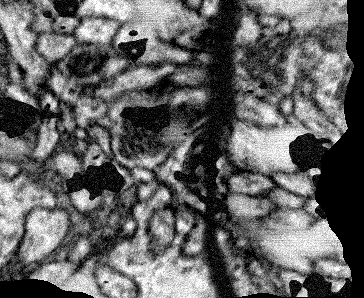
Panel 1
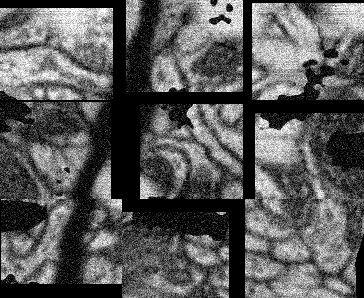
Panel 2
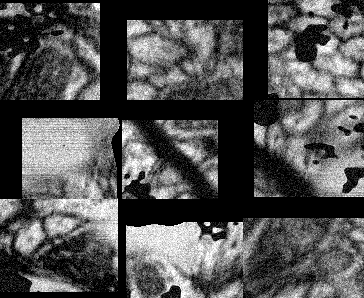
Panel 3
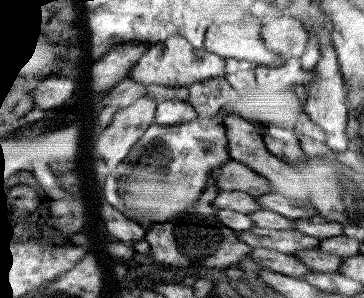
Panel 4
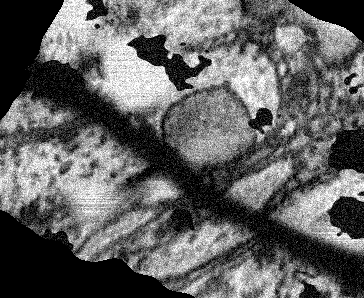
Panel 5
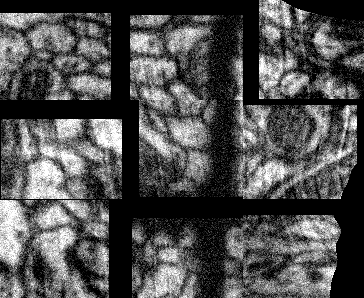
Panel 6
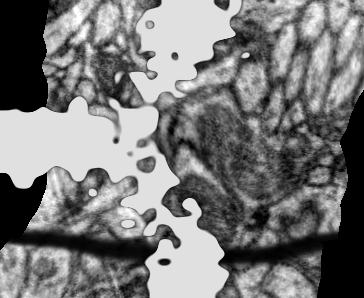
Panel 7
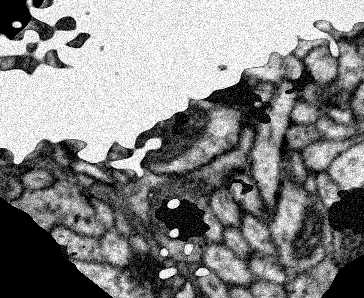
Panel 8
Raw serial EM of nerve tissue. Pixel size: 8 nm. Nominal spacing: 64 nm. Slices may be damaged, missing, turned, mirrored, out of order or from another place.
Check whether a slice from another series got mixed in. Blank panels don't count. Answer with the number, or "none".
5

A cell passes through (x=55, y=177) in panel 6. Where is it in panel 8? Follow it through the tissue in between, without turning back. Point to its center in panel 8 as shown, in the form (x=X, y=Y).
(x=352, y=170)

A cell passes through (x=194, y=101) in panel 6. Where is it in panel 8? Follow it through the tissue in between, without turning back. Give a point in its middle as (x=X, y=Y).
(x=222, y=205)

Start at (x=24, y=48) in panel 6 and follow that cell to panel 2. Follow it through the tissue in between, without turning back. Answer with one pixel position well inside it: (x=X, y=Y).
(x=327, y=228)

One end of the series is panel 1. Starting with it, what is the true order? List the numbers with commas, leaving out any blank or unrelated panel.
1, 3, 7, 2, 8, 4, 6

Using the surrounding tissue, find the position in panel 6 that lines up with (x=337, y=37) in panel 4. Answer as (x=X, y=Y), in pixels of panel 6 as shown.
(x=32, y=254)

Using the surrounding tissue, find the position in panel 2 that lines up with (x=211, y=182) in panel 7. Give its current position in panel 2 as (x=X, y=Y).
(x=175, y=181)

